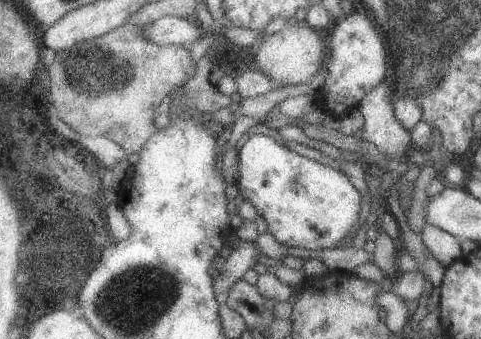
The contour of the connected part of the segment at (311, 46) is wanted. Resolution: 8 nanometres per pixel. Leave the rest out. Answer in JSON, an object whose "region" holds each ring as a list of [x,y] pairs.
{"region":[[[304,19],[294,26],[286,24],[283,30],[260,40],[254,53],[254,63],[264,75],[272,77],[280,87],[309,83],[321,70],[326,54],[326,36],[325,33],[312,29]]]}

